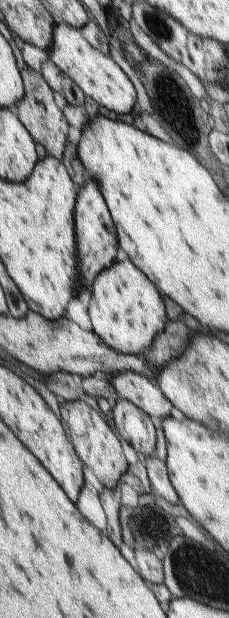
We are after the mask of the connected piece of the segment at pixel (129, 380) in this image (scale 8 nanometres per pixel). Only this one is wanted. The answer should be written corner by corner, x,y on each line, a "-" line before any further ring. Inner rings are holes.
125,371
107,378
119,398
132,402
151,418
165,419
165,416
169,416
173,405
169,402
166,391
151,384
141,373

